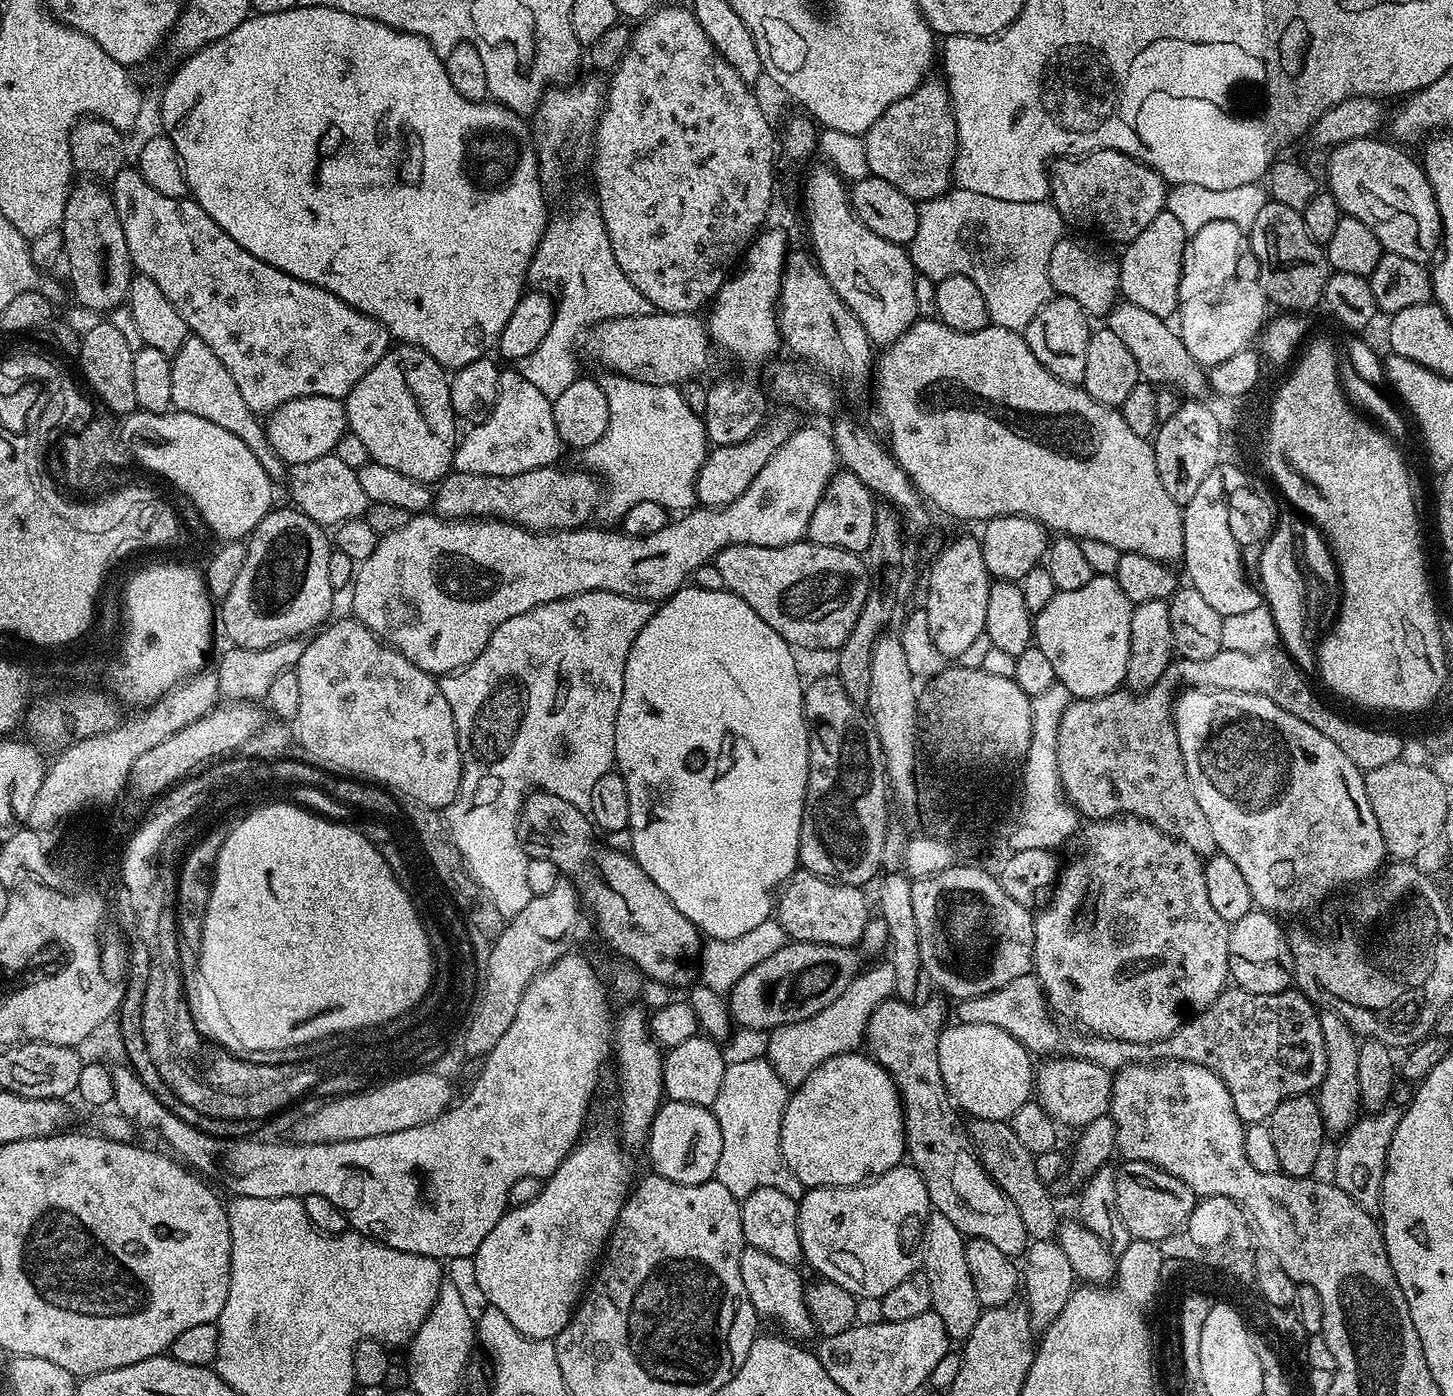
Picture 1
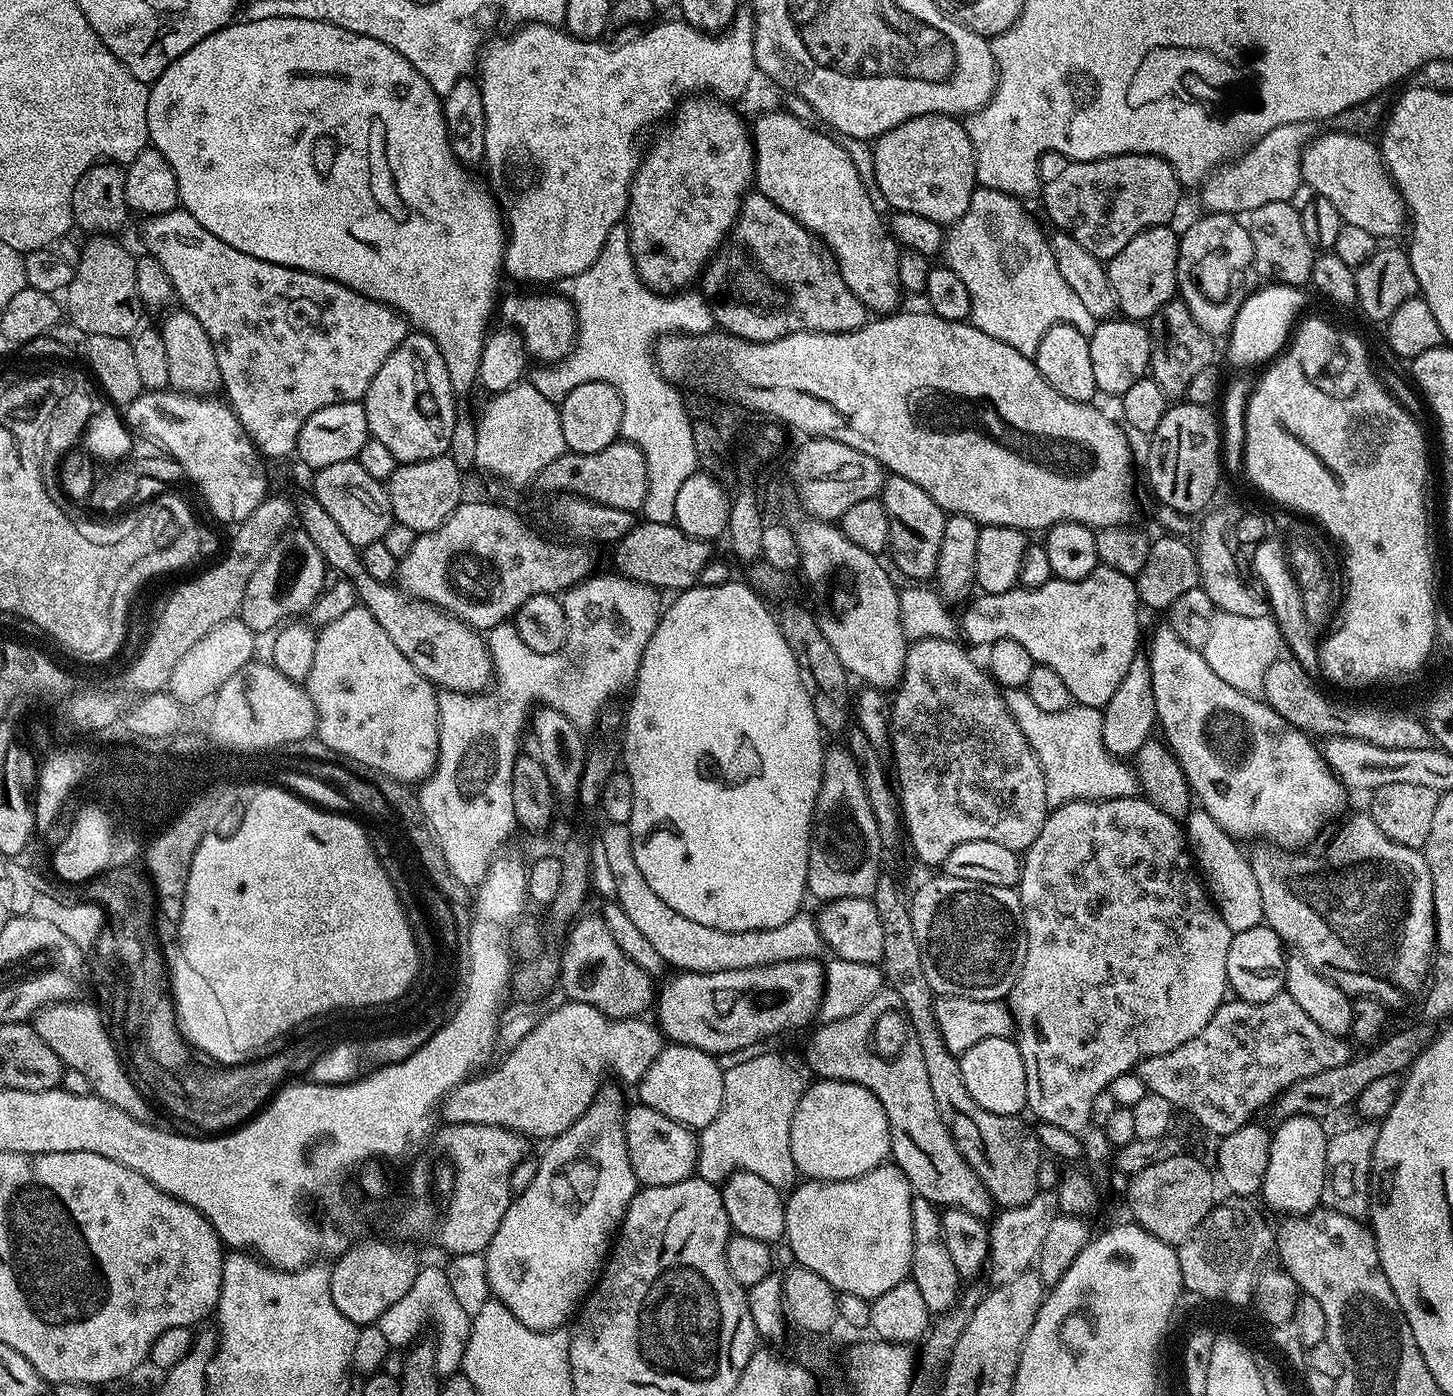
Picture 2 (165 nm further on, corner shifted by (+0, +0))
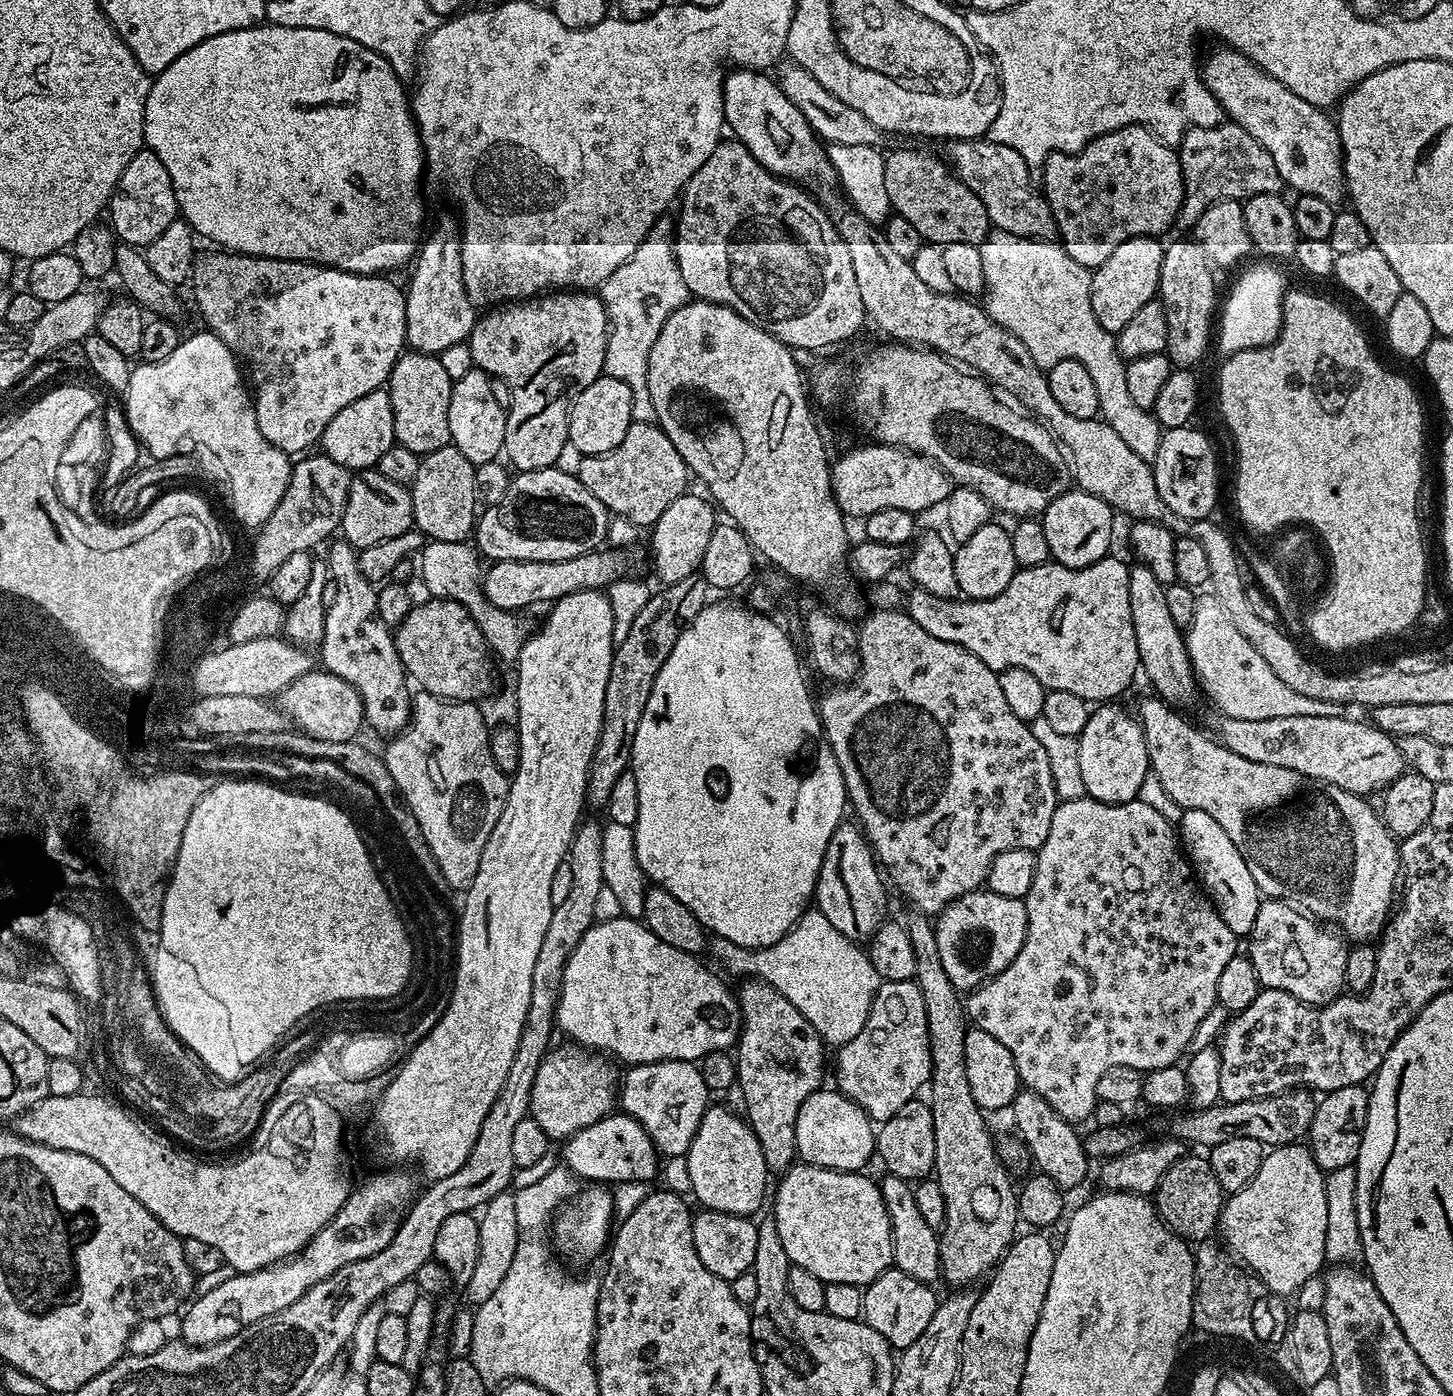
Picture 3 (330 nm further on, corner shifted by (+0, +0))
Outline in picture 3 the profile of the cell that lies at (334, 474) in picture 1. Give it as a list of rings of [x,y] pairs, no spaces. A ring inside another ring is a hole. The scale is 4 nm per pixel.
[[[364,470],[353,475],[346,510],[339,526],[343,539],[353,548],[359,550],[386,542],[386,538],[398,538],[398,534],[412,527],[412,493],[405,485],[390,482],[390,478],[382,478],[382,474],[375,470]]]

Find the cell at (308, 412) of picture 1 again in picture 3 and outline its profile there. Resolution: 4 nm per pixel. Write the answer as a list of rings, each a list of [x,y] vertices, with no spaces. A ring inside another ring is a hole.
[[[381,390],[362,394],[358,402],[350,402],[350,406],[338,410],[338,414],[330,418],[330,426],[326,426],[320,435],[319,447],[323,455],[338,462],[338,466],[349,470],[372,470],[382,454],[386,454],[386,450],[390,450],[395,443],[394,410],[387,391]]]

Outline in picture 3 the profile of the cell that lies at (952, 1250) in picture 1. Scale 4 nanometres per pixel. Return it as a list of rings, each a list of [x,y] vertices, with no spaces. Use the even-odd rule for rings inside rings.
[[[885,1175],[885,1180],[879,1181],[880,1193],[886,1202],[886,1210],[888,1217],[892,1223],[892,1262],[895,1268],[902,1270],[906,1274],[910,1274],[910,1278],[918,1278],[918,1282],[932,1286],[935,1280],[941,1279],[940,1270],[940,1238],[937,1229],[931,1228],[926,1222],[926,1218],[922,1218],[922,1213],[918,1211],[918,1205],[914,1202],[914,1194],[912,1193],[913,1185],[909,1181],[898,1178],[897,1176]]]

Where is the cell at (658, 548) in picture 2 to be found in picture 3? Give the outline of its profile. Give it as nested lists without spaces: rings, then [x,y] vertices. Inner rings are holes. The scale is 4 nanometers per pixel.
[[[608,546],[603,550],[587,552],[578,558],[566,558],[558,562],[494,560],[482,572],[484,596],[502,610],[519,613],[521,610],[528,610],[526,608],[531,604],[548,606],[575,592],[604,590],[609,584],[629,575],[628,560],[623,554],[621,549]]]

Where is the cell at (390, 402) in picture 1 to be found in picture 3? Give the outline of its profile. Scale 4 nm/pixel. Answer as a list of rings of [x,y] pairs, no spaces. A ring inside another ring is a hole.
[[[408,350],[399,356],[388,375],[386,391],[394,410],[396,443],[406,446],[406,450],[427,454],[452,443],[447,411],[454,376],[440,360],[439,355]]]

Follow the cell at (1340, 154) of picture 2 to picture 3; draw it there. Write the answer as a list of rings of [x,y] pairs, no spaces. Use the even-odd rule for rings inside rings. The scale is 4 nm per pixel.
[[[1220,46],[1217,52],[1212,52],[1208,56],[1208,61],[1203,61],[1202,75],[1204,77],[1205,86],[1210,89],[1212,96],[1222,109],[1223,115],[1227,117],[1231,123],[1237,124],[1242,130],[1246,130],[1246,134],[1250,134],[1250,138],[1254,138],[1254,142],[1258,142],[1266,150],[1266,154],[1270,154],[1270,158],[1274,158],[1274,166],[1278,166],[1278,174],[1284,179],[1285,185],[1290,189],[1293,188],[1293,193],[1305,196],[1306,194],[1314,194],[1314,198],[1326,198],[1326,202],[1330,202],[1333,206],[1339,205],[1339,200],[1342,201],[1346,196],[1346,181],[1344,179],[1344,151],[1340,145],[1340,132],[1336,129],[1336,121],[1323,108],[1315,108],[1310,102],[1306,102],[1306,98],[1302,98],[1298,94],[1294,94],[1294,90],[1290,90],[1286,86],[1282,86],[1282,82],[1278,82],[1278,78],[1274,78],[1270,74],[1266,74],[1256,65],[1250,58],[1243,56],[1241,52],[1235,52],[1227,46]]]

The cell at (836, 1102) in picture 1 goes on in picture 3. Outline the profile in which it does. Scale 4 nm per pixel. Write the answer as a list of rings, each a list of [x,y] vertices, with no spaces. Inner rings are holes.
[[[839,1090],[832,1092],[812,1092],[799,1101],[796,1109],[796,1126],[794,1139],[799,1159],[806,1164],[819,1168],[832,1168],[836,1172],[859,1172],[867,1169],[868,1159],[873,1159],[876,1151],[876,1132],[873,1121],[856,1105],[850,1097],[844,1096]]]

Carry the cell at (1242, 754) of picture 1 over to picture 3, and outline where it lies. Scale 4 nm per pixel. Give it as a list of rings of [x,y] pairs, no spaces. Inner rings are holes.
[[[1137,563],[1129,571],[1128,581],[1130,582],[1130,618],[1134,618],[1134,638],[1138,638],[1138,654],[1140,655],[1140,666],[1143,675],[1148,675],[1150,683],[1156,687],[1155,695],[1164,703],[1173,706],[1188,704],[1198,696],[1198,681],[1192,671],[1192,663],[1188,657],[1188,646],[1185,633],[1174,622],[1174,617],[1170,614],[1170,609],[1166,603],[1165,585],[1158,582],[1154,570],[1150,570],[1146,565]]]

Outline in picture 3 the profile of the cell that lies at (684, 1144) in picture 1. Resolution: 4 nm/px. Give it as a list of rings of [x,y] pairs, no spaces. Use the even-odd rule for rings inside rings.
[[[627,1114],[616,1115],[606,1115],[594,1122],[594,1126],[586,1126],[586,1130],[578,1130],[578,1134],[563,1141],[563,1167],[569,1168],[572,1175],[581,1181],[599,1182],[604,1186],[611,1185],[611,1180],[616,1186],[644,1184],[652,1179],[655,1181],[662,1167],[662,1160],[650,1134],[634,1117]]]

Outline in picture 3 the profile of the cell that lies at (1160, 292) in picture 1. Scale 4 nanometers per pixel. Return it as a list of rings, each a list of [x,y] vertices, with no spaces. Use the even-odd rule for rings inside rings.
[[[1139,236],[1130,238],[1102,262],[1092,272],[1092,285],[1090,286],[1090,306],[1094,306],[1094,318],[1102,326],[1102,330],[1119,334],[1146,306],[1146,302],[1157,299],[1159,293],[1159,274],[1162,271],[1162,260],[1165,245],[1155,236]]]

